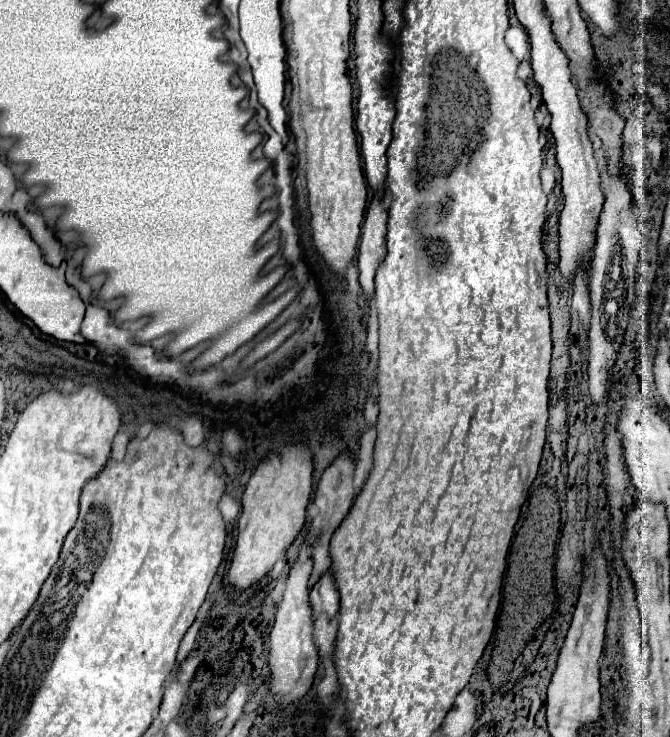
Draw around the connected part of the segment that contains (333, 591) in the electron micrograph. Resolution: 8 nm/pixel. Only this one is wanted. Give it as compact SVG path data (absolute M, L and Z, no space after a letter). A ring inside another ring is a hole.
M327 572L315 584L315 588L309 594L309 602L313 604L313 620L317 620L319 614L327 614L327 618L333 620L333 616L339 610L339 596L337 596L337 588L331 572Z

